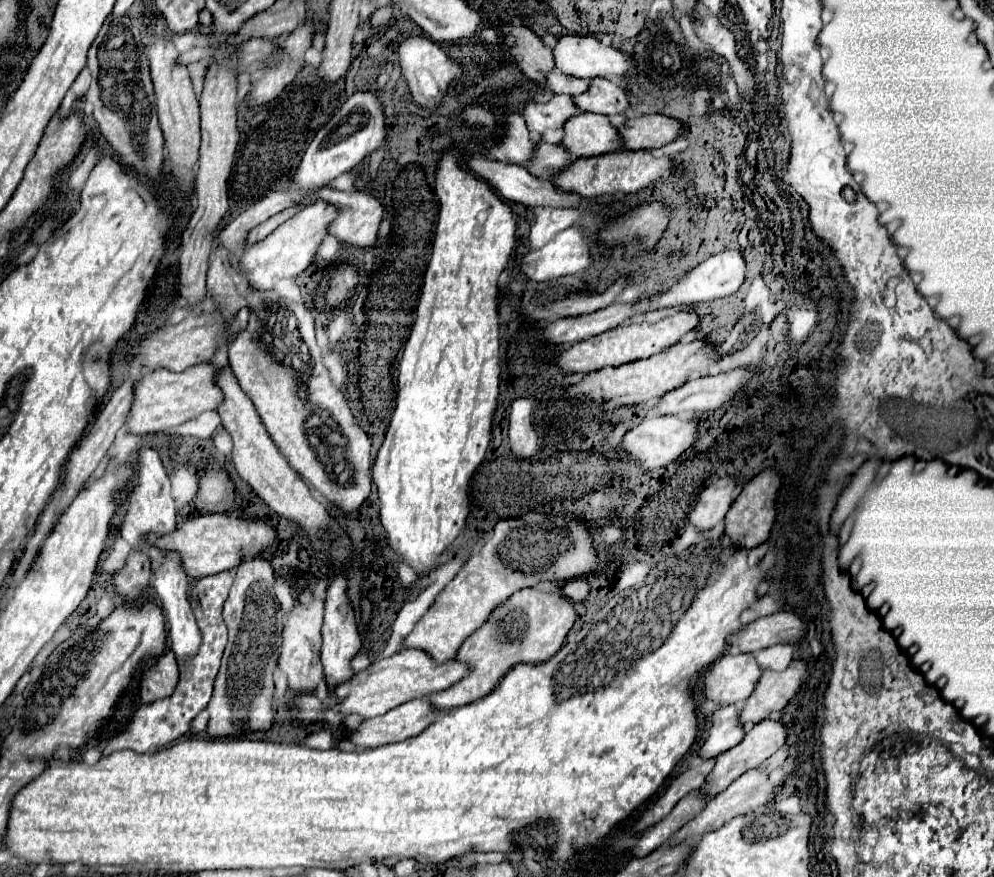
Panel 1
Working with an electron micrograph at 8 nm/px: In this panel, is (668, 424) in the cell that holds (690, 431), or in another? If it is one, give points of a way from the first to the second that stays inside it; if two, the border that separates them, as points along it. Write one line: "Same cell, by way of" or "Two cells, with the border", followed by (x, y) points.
Same cell, by way of (679, 424)

